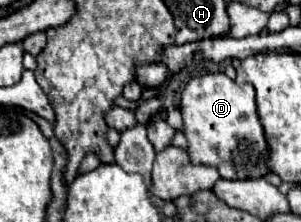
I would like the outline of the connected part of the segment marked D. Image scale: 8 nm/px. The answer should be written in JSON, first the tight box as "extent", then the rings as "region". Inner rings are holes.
{"extent":[181,73,269,179],"region":[[[225,73],[191,79],[181,95],[181,115],[193,165],[213,165],[223,179],[263,179],[269,173],[269,143],[259,121],[253,85],[237,85]]]}

